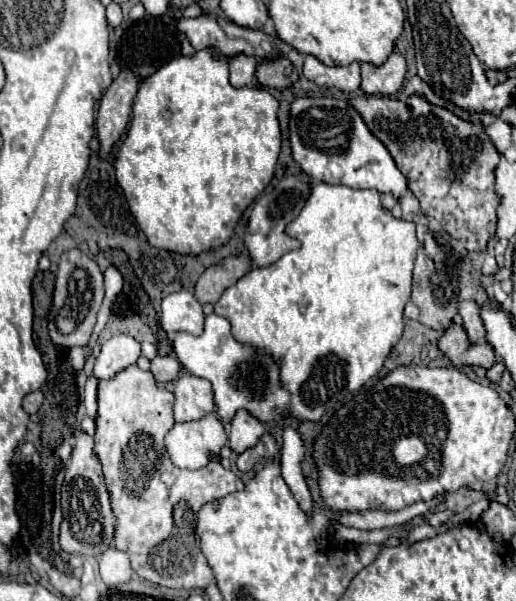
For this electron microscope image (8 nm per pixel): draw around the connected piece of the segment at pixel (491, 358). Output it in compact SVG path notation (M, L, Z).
M451 325L437 341L441 353L455 365L471 365L471 367L485 367L489 369L495 363L495 355L491 345L479 343L471 345L467 339L467 333L461 325Z

